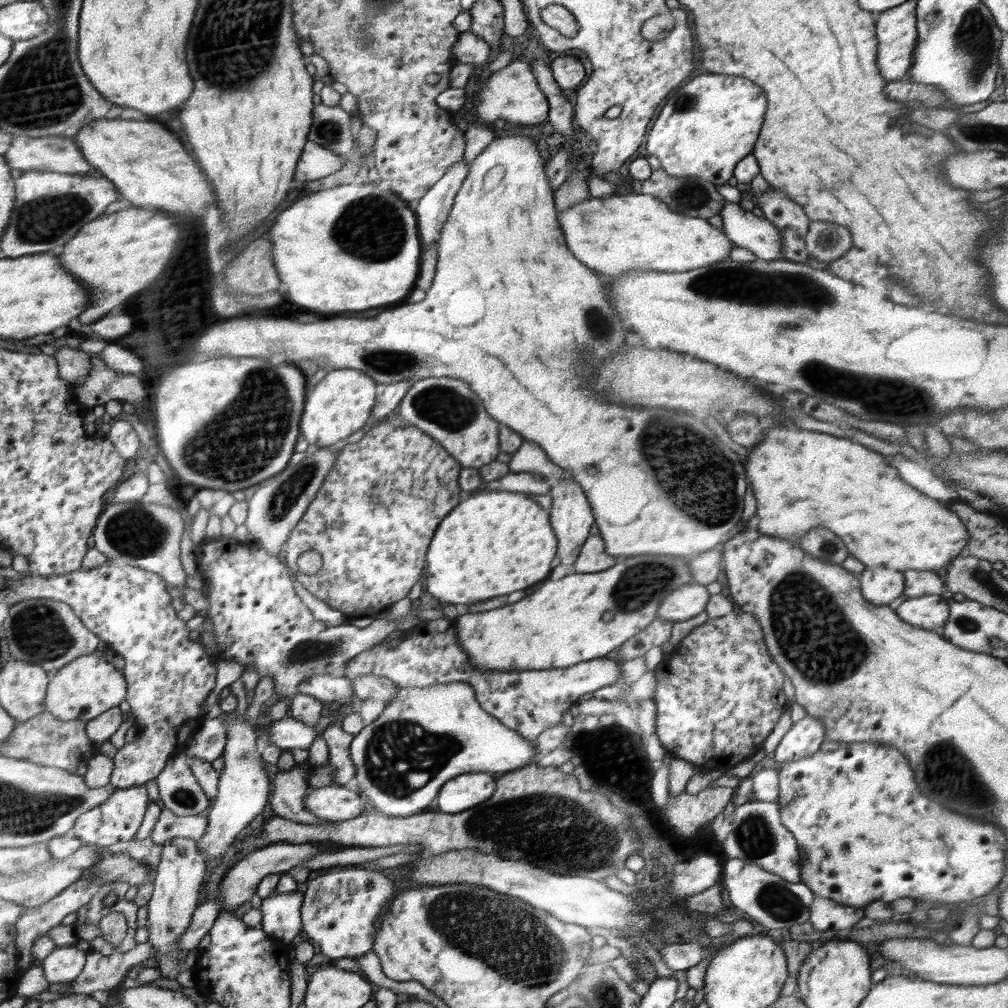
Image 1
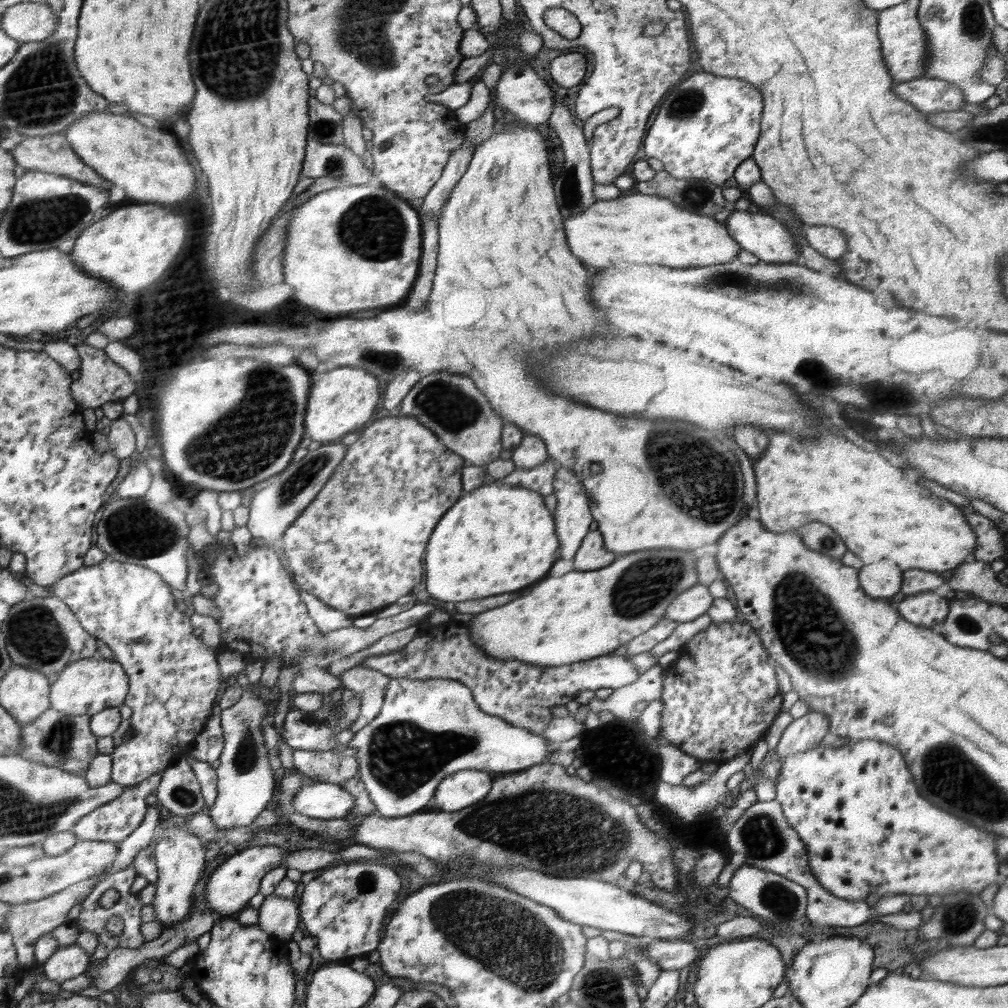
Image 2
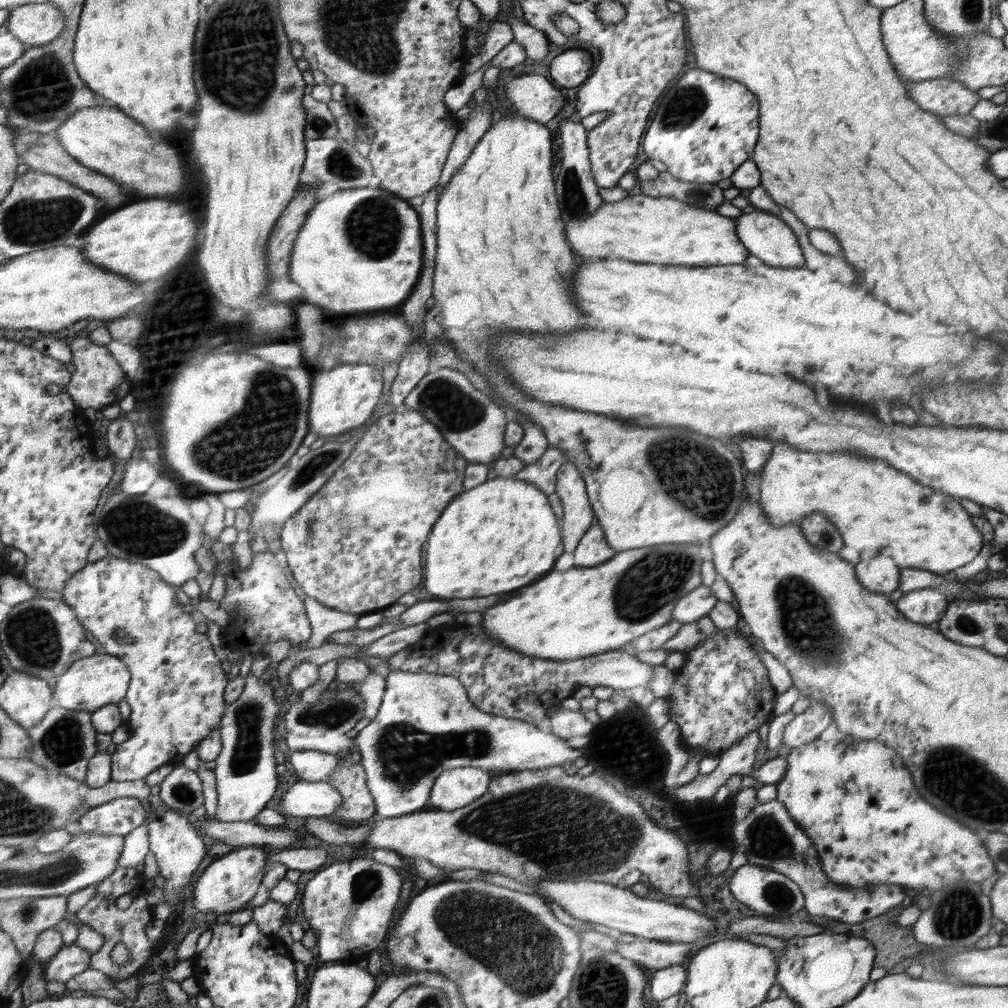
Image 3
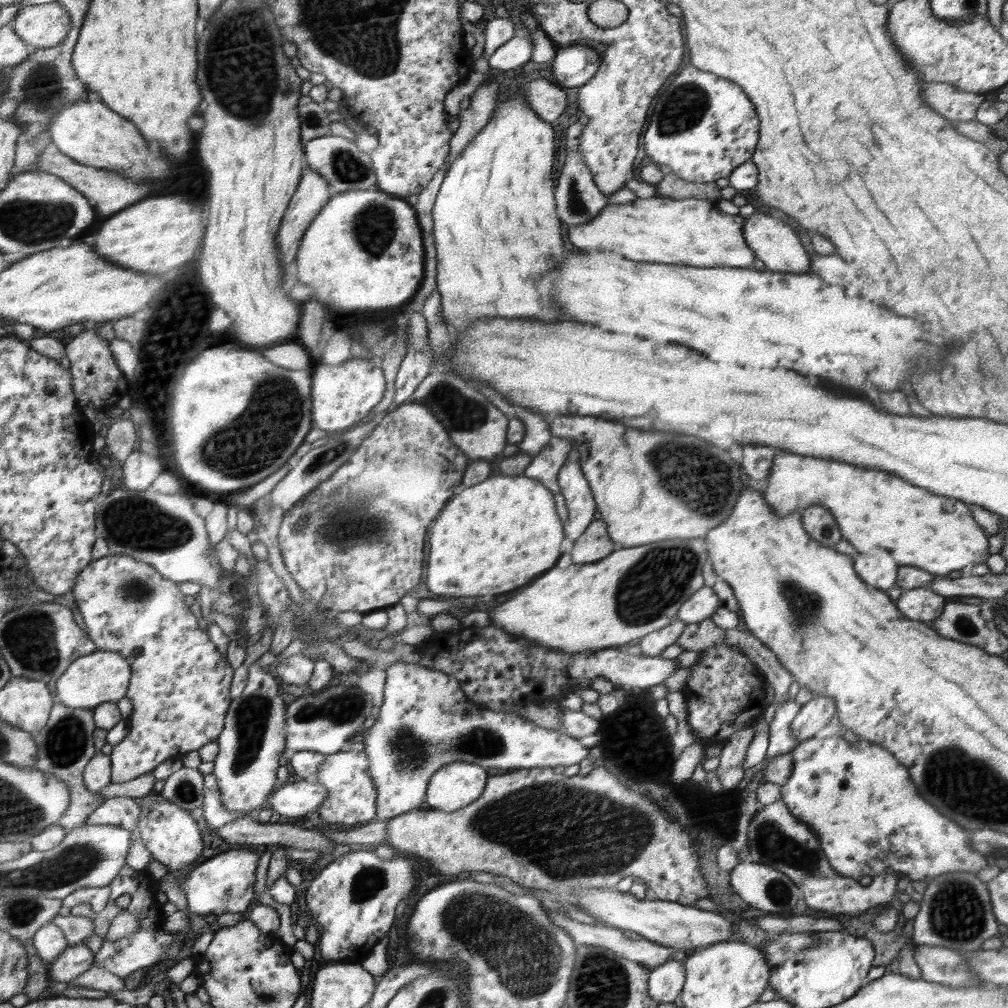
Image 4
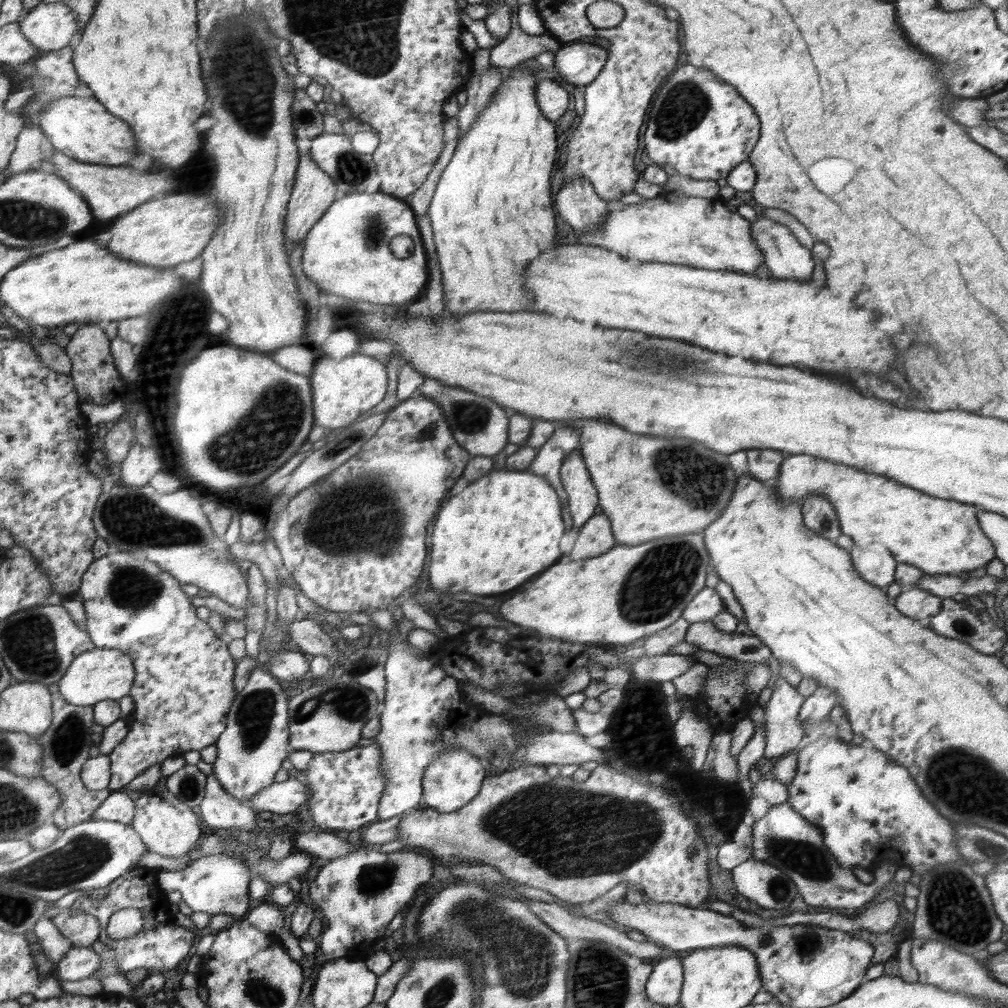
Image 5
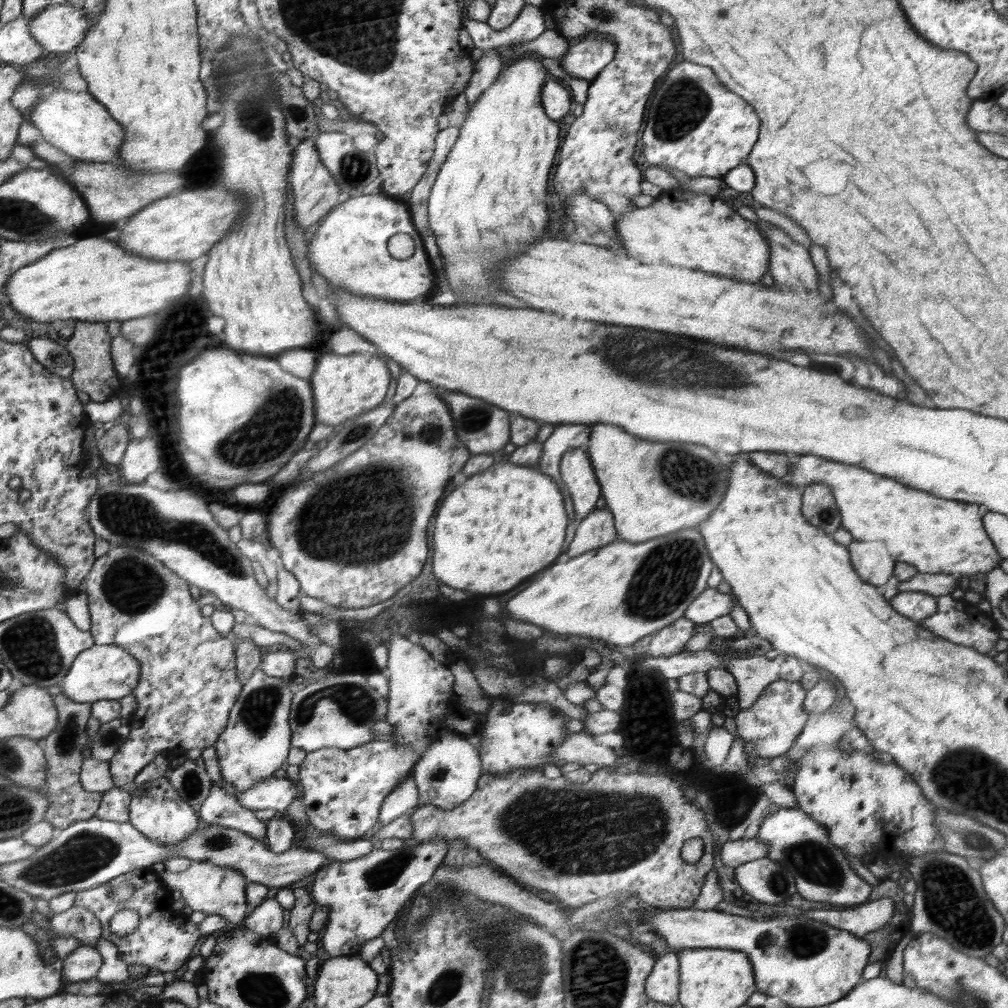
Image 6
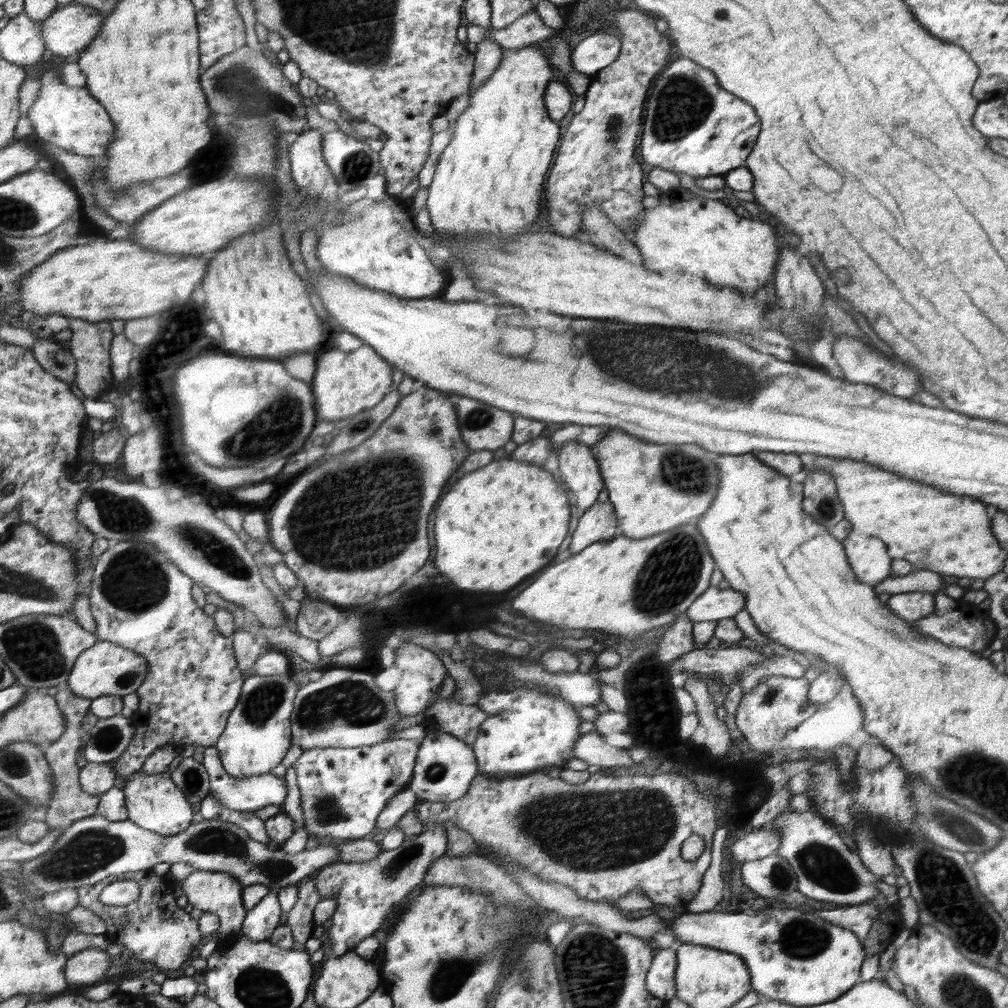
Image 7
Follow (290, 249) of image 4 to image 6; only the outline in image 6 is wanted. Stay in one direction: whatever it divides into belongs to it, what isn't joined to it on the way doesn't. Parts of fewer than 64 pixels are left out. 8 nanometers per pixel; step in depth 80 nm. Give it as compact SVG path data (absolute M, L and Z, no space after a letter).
M313 134L310 138L304 138L294 148L294 160L291 164L291 172L288 177L293 193L293 211L296 225L303 231L318 222L322 216L326 216L339 202L339 188L330 171L320 162L316 150L316 137Z

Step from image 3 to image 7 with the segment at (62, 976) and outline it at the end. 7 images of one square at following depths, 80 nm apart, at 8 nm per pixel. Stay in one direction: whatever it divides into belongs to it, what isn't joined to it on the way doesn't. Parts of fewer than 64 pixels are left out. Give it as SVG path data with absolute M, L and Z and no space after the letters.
M90 947L67 958L66 979L69 984L90 984L100 980L110 964L110 957L101 948Z

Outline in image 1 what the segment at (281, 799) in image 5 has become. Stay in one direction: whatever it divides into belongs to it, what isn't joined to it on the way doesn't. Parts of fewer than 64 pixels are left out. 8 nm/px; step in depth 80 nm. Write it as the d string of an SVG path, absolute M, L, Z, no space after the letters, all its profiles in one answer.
M332 785L309 790L303 807L314 816L332 821L347 821L367 812L367 797L345 786Z

